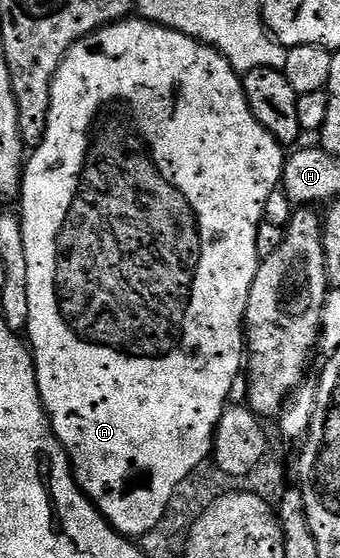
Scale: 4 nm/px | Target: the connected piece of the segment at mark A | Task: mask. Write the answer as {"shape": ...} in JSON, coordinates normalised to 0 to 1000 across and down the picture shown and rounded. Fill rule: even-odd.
{"shape":[[[385,36],[344,38],[332,45],[315,45],[306,52],[285,54],[282,59],[268,59],[259,66],[241,66],[191,99],[191,106],[150,151],[144,213],[138,215],[138,233],[126,244],[126,254],[100,262],[94,274],[103,276],[94,281],[88,276],[74,289],[68,337],[62,341],[62,362],[68,360],[62,394],[74,435],[74,471],[85,478],[85,579],[74,591],[74,604],[85,613],[91,636],[103,643],[103,670],[115,688],[115,706],[126,717],[126,731],[138,737],[138,747],[150,754],[150,769],[159,772],[165,787],[179,792],[197,812],[221,849],[221,862],[244,878],[244,885],[279,903],[291,921],[353,959],[376,966],[415,966],[429,955],[450,952],[462,944],[462,937],[474,937],[474,930],[485,923],[509,887],[524,884],[529,869],[624,817],[632,767],[644,762],[659,733],[682,717],[679,695],[688,694],[691,681],[703,676],[703,661],[709,668],[721,654],[721,557],[732,543],[732,522],[744,514],[744,500],[756,493],[768,466],[756,457],[756,407],[768,400],[768,385],[779,378],[779,364],[788,360],[791,349],[803,349],[803,342],[824,337],[832,321],[838,267],[800,238],[779,235],[779,228],[768,228],[768,220],[756,220],[715,161],[715,140],[674,113],[674,106],[662,106],[662,99],[641,95],[621,81],[597,81],[579,70],[568,70],[518,52],[468,45],[459,38]]]}

